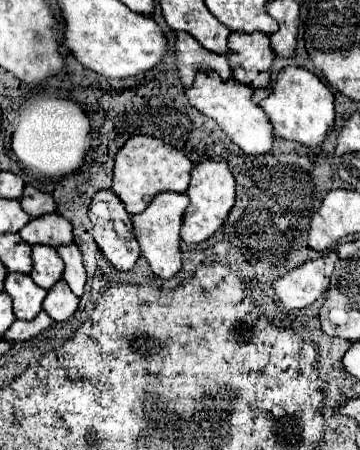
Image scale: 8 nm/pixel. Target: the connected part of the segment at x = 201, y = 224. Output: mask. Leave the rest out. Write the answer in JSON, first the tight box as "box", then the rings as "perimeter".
{"box":[180,161,234,243],"perimeter":[[[202,161],[192,169],[192,181],[186,189],[186,195],[190,199],[188,209],[184,211],[180,237],[186,243],[202,243],[208,237],[214,235],[226,221],[230,209],[234,207],[234,177],[226,163],[218,161]]]}

